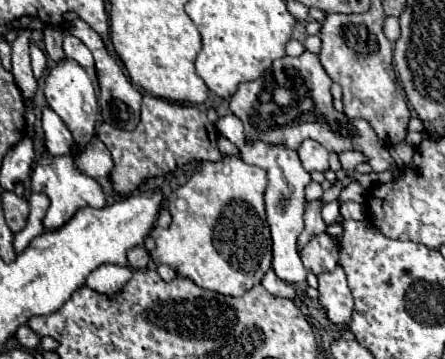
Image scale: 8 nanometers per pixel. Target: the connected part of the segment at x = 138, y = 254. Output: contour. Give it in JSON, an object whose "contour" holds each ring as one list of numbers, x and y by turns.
{"contour":[[142,245,140,247,132,247,128,251,128,265,132,269,144,269,148,265,148,261,150,261,150,255]]}

